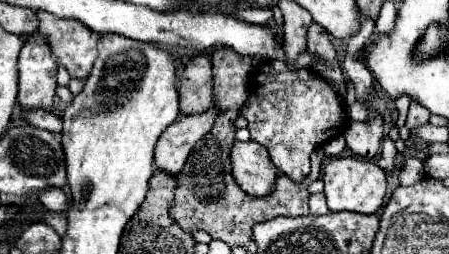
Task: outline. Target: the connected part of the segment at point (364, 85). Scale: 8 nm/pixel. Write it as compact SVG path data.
M363 17L363 23L361 23L359 33L349 39L347 55L345 55L345 61L343 61L343 71L345 71L347 79L353 83L353 87L355 87L355 97L357 97L359 103L363 103L363 101L367 99L367 93L369 93L371 87L373 87L373 75L371 75L371 73L367 71L367 67L359 61L359 51L361 51L361 47L371 39L373 29L375 29L375 23L371 23L369 19Z

